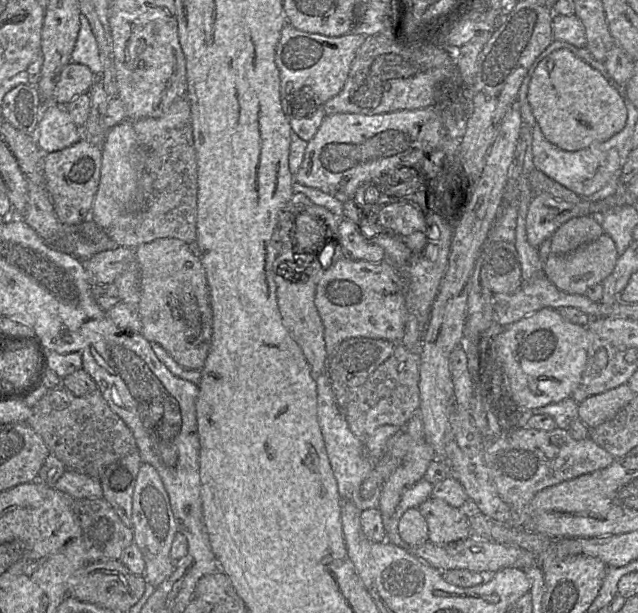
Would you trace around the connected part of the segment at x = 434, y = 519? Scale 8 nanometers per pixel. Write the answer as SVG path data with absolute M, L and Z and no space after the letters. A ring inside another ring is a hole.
M430 497L418 507L428 524L428 540L447 545L470 538L468 513L445 501Z

